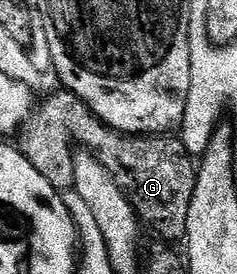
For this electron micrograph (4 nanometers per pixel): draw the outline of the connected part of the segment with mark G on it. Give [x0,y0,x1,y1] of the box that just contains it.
[16,89,198,240]

